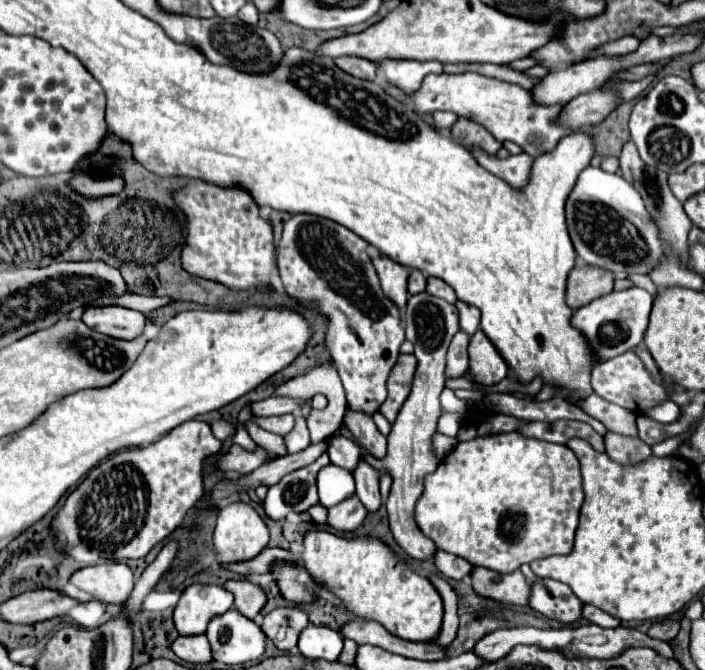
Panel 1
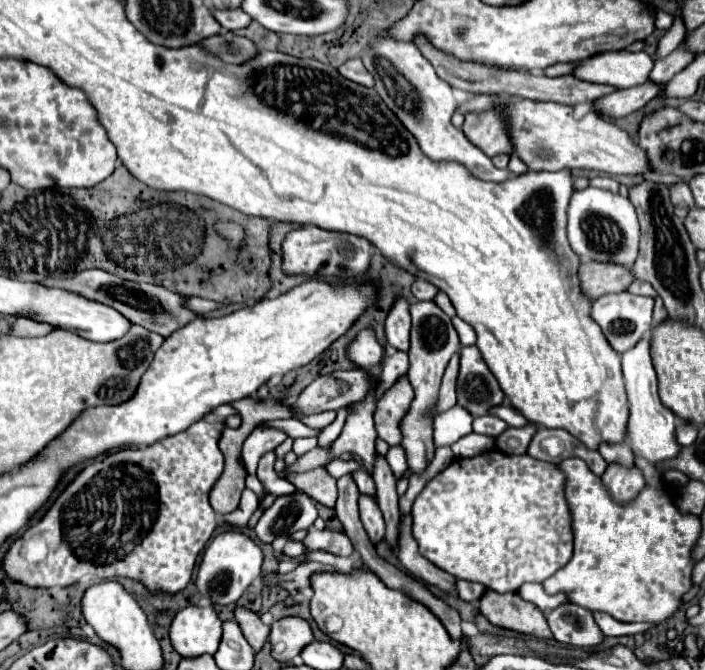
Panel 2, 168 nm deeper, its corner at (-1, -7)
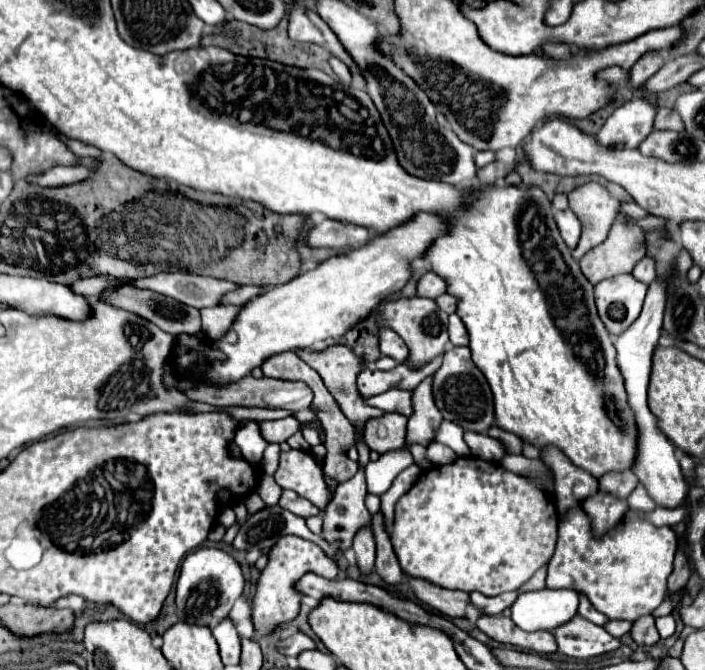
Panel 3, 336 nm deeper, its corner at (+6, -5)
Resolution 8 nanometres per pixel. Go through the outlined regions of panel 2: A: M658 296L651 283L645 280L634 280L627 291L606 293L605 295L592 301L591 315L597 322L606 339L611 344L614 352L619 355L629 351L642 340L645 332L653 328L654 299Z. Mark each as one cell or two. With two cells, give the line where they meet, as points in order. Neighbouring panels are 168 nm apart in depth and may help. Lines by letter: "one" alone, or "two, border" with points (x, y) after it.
A: two, border (627, 291), (640, 295), (649, 295), (654, 298)

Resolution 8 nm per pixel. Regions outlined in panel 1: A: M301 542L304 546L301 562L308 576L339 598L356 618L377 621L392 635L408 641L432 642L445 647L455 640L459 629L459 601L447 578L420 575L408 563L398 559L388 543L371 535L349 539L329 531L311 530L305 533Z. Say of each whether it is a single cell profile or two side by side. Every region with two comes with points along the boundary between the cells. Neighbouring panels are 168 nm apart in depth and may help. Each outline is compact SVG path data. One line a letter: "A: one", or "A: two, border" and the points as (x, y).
A: two, border (427, 576), (442, 601), (440, 628), (431, 641)

